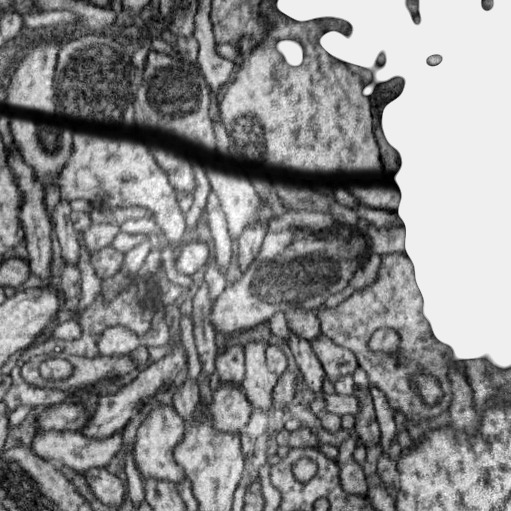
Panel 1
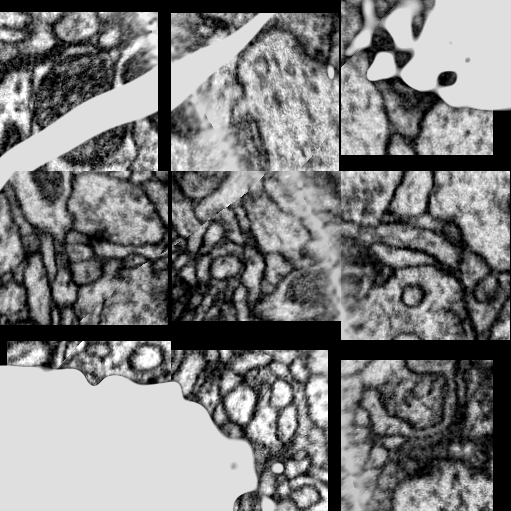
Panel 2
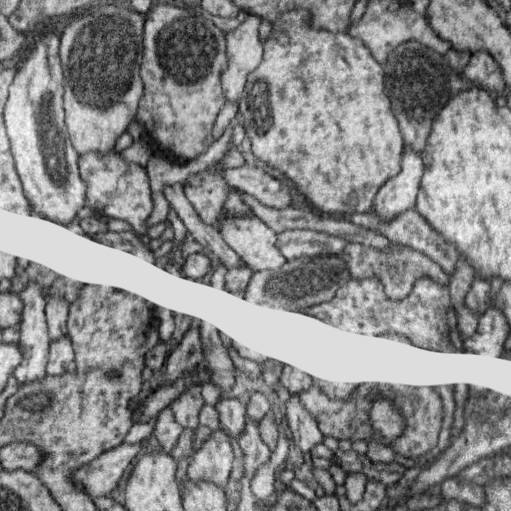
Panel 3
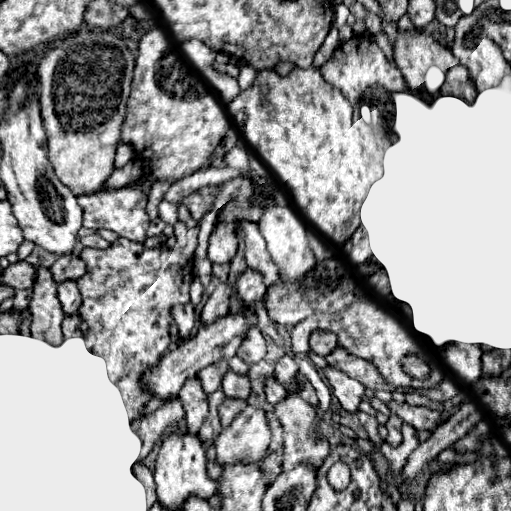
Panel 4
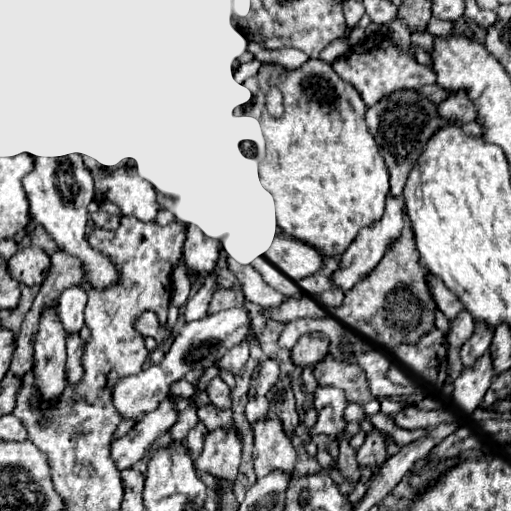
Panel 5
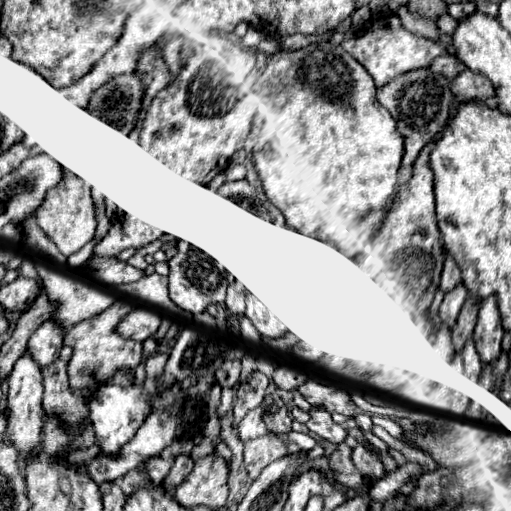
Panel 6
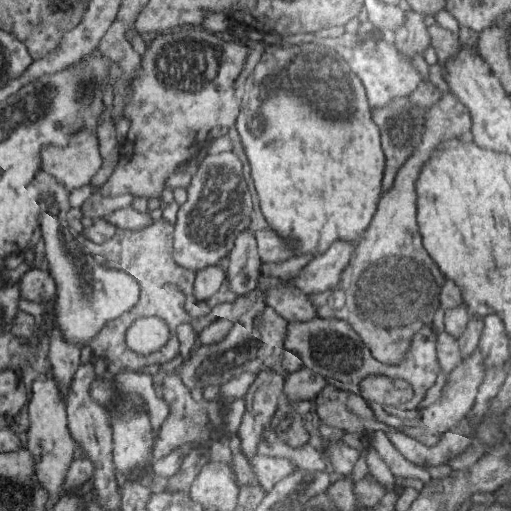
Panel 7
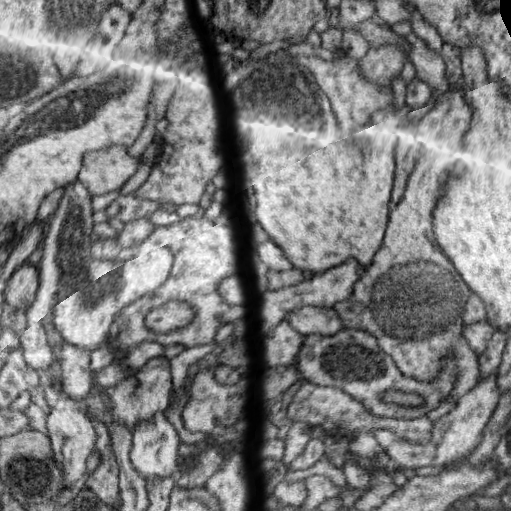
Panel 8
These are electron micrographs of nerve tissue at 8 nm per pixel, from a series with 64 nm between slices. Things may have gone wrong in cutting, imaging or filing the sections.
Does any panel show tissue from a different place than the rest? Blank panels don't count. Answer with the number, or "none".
none

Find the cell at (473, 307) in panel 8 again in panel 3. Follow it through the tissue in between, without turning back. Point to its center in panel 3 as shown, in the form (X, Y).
(411, 230)

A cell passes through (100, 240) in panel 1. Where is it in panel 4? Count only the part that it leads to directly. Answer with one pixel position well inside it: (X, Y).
(69, 267)

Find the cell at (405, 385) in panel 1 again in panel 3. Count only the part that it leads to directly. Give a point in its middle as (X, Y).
(362, 310)

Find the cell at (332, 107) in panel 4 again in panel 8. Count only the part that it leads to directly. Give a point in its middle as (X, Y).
(324, 165)

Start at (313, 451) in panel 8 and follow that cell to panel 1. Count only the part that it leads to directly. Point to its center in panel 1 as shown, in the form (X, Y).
(308, 363)

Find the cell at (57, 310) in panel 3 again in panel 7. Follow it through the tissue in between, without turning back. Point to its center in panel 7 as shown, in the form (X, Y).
(64, 359)

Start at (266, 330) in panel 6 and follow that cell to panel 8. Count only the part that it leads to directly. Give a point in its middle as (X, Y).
(272, 254)

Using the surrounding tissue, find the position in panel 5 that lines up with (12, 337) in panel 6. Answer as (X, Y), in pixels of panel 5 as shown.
(33, 314)

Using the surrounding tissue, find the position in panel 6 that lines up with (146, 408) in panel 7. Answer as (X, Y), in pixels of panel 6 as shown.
(131, 402)

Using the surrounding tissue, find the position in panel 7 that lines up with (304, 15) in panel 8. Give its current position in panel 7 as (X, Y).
(341, 8)

